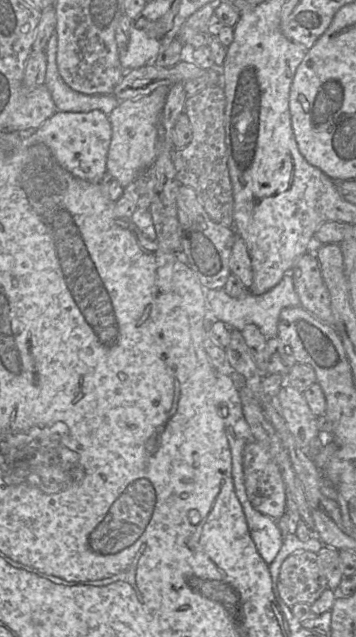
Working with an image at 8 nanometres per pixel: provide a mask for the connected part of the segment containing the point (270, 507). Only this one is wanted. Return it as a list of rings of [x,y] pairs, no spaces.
[[[251,439],[243,452],[244,482],[255,510],[277,521],[286,512],[286,488],[270,453]]]

